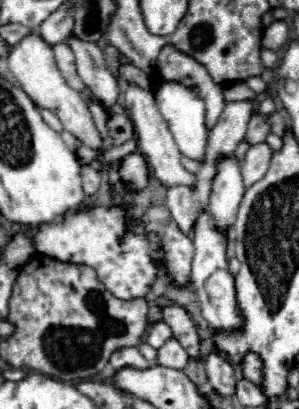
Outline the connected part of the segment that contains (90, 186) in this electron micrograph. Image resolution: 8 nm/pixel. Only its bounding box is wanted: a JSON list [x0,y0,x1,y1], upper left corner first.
[81,166,101,196]

